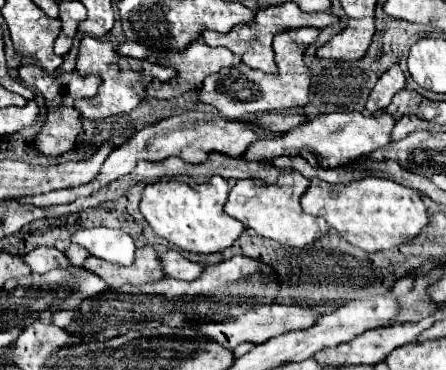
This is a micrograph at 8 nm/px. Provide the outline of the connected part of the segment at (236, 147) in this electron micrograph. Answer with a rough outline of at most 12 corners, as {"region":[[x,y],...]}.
{"region":[[186,111],[144,127],[114,149],[96,179],[20,203],[48,207],[88,197],[138,161],[204,163],[256,141],[240,121]]}

